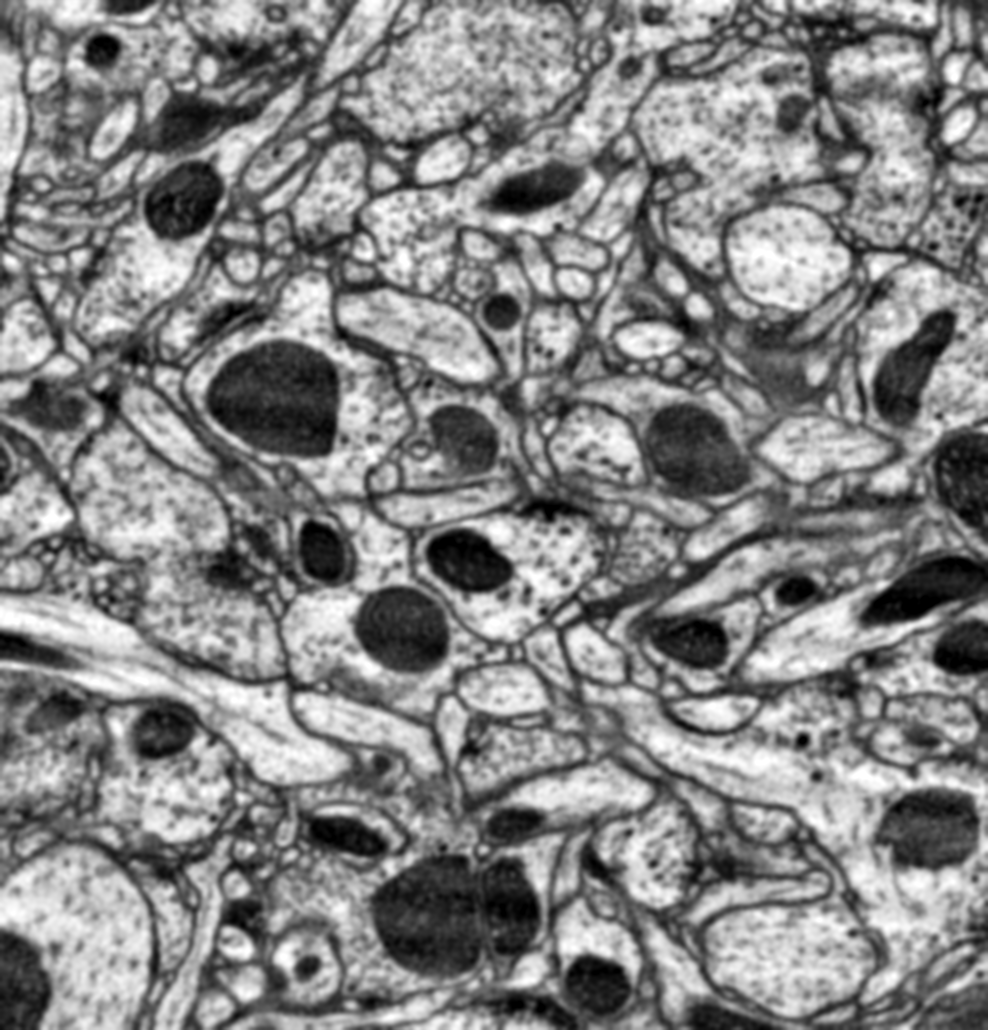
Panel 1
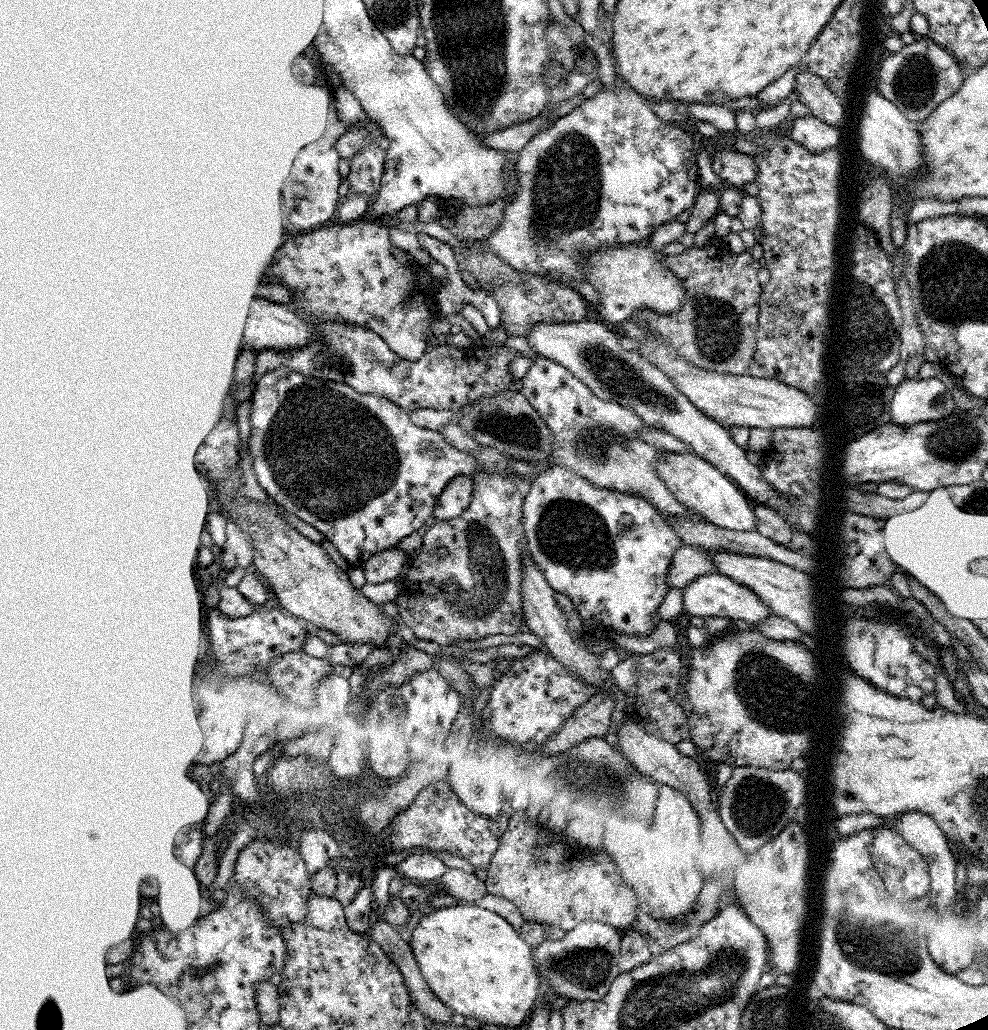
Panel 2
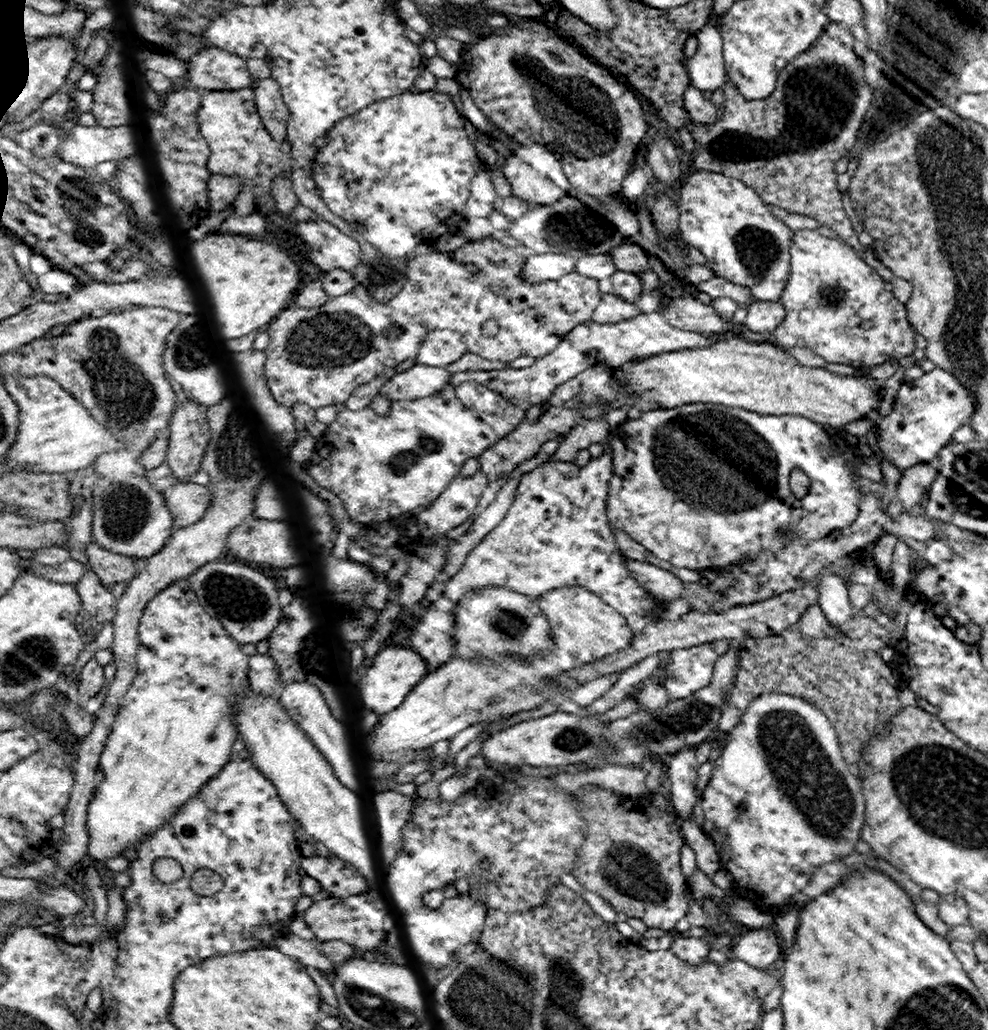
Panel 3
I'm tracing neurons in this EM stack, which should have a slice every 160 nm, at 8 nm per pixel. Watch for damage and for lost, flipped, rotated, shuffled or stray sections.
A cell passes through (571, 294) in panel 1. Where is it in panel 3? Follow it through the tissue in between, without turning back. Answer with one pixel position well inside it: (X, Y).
(441, 347)

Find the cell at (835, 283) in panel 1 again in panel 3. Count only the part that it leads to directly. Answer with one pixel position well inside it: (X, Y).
(222, 288)

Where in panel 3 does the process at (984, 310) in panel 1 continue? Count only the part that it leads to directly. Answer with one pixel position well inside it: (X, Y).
(113, 363)

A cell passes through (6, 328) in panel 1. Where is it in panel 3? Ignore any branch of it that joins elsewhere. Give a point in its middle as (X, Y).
(978, 488)

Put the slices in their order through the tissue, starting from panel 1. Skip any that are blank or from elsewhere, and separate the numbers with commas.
1, 2, 3

